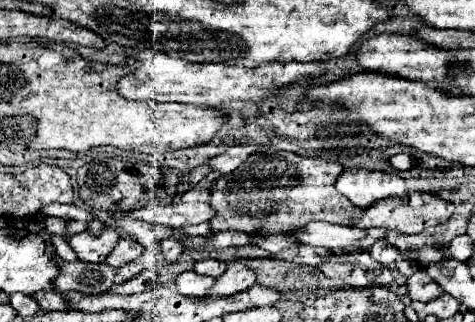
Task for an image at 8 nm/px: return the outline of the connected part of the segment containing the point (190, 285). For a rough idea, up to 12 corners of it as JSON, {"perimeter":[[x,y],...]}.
{"perimeter":[[197,272],[177,276],[177,290],[185,296],[205,298],[215,280]]}

